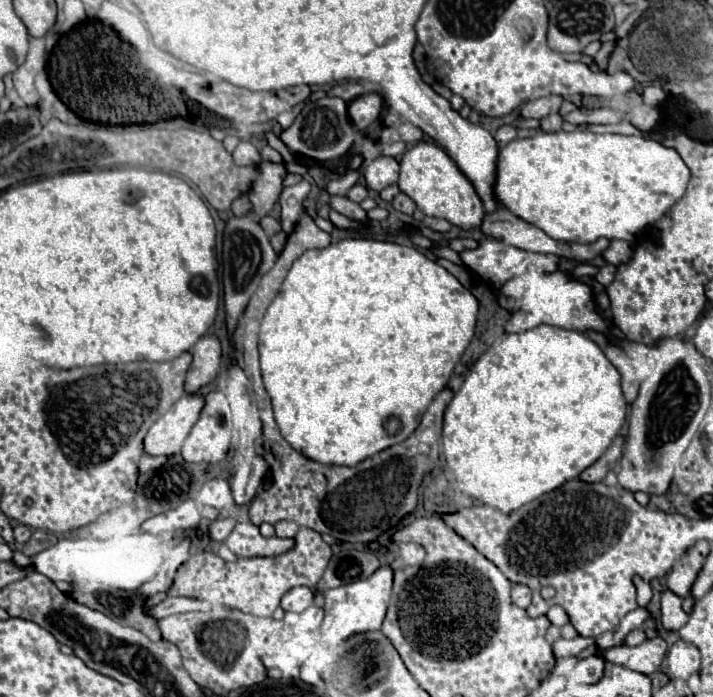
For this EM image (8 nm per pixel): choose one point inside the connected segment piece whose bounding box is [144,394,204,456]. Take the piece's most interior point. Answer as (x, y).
(166, 436)

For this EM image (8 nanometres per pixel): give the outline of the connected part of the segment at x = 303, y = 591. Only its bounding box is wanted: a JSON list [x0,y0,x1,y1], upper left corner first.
[282,586,312,612]

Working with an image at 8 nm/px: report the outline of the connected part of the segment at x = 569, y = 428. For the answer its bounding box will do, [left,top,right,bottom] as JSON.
[442,324,626,514]

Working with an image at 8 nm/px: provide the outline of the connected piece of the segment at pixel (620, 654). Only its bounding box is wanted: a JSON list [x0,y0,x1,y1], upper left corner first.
[604,636,668,676]

